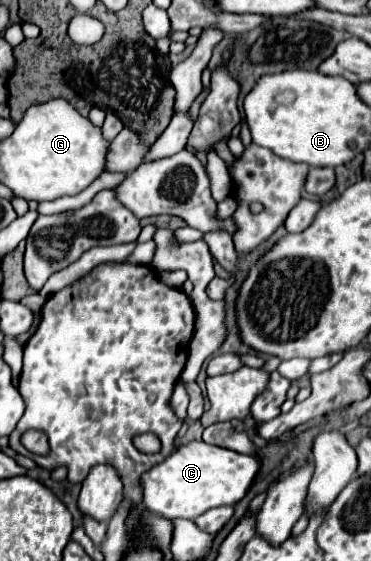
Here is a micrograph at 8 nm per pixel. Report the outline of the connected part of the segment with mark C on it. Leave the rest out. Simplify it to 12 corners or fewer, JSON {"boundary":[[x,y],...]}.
{"boundary":[[191,441],[143,475],[143,505],[195,519],[241,501],[251,455]]}

